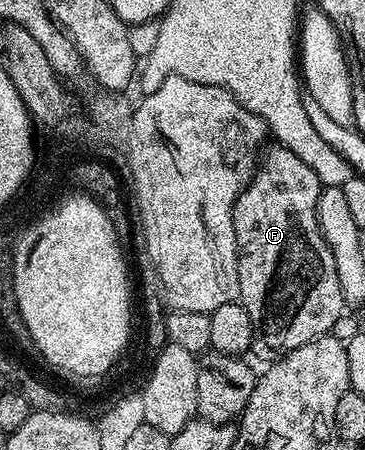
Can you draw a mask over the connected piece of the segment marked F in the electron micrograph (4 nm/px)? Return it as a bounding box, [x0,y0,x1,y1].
[231,144,345,364]

